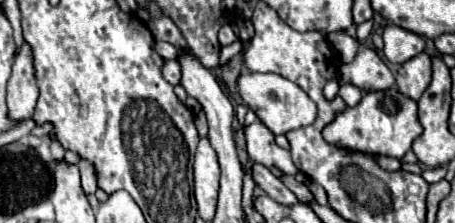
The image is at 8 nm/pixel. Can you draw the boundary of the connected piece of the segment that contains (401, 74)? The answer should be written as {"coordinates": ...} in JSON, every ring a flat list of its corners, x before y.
{"coordinates":[[420,53,420,55,412,57,410,61,406,61,404,65,400,65,400,69,396,73,398,91,404,93,406,97,418,101,422,97,422,93,426,91,426,87,430,85,430,75,432,75,430,57,426,53]]}

